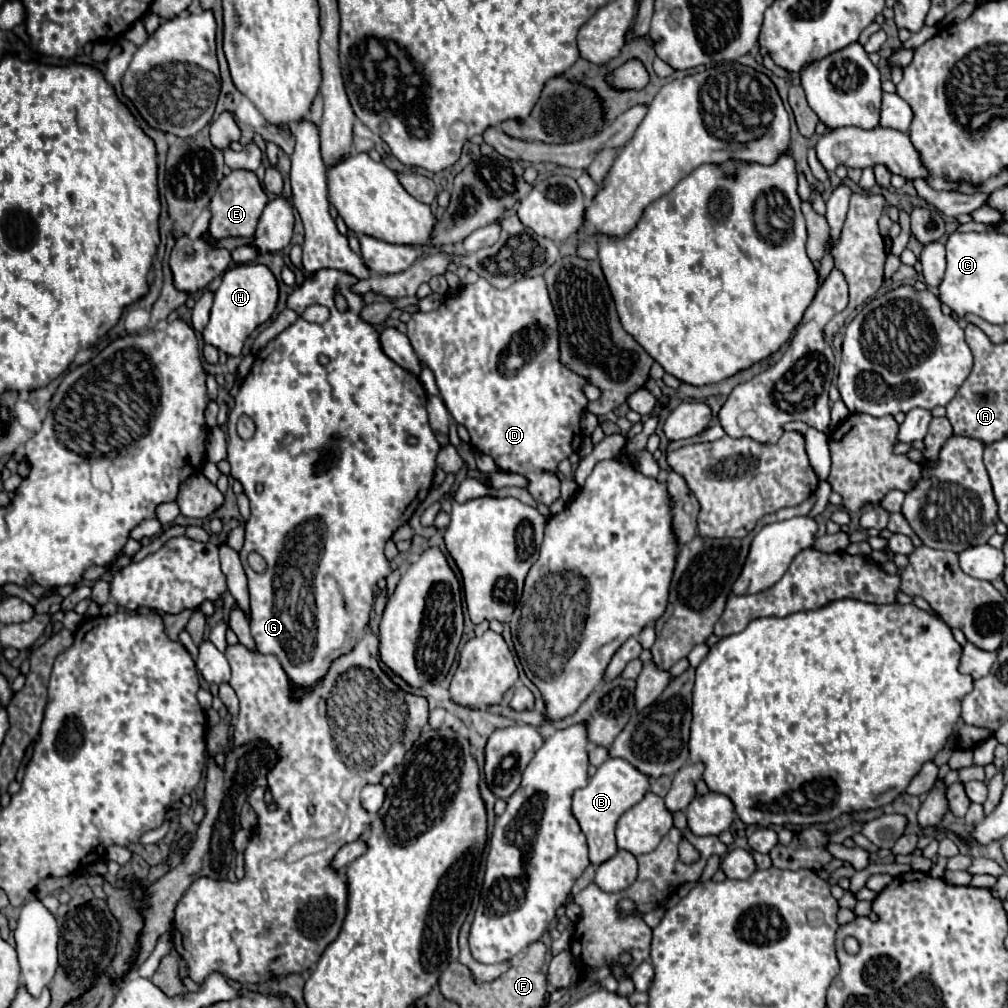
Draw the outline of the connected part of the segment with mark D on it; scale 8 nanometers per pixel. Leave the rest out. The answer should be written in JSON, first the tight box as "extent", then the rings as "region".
{"extent":[407,275,587,505],"region":[[[541,275],[529,277],[515,281],[515,285],[503,291],[479,279],[473,285],[461,287],[457,295],[447,295],[437,309],[413,313],[407,323],[407,337],[419,361],[433,371],[449,413],[459,425],[467,427],[473,450],[491,455],[503,471],[529,477],[527,489],[537,503],[551,505],[559,499],[561,483],[555,471],[557,463],[567,459],[581,445],[583,433],[579,421],[587,407],[587,397],[583,395],[587,379],[571,373],[571,369],[559,361],[557,317],[545,279]]]}

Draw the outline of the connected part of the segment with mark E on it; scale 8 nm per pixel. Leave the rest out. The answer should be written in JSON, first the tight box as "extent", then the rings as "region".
{"extent":[209,169,267,239],"region":[[[237,169],[231,171],[219,185],[215,197],[211,199],[211,225],[209,225],[209,233],[215,239],[223,239],[223,237],[251,237],[255,233],[257,221],[267,205],[267,195],[257,179],[255,173],[247,173],[245,169]]]}

